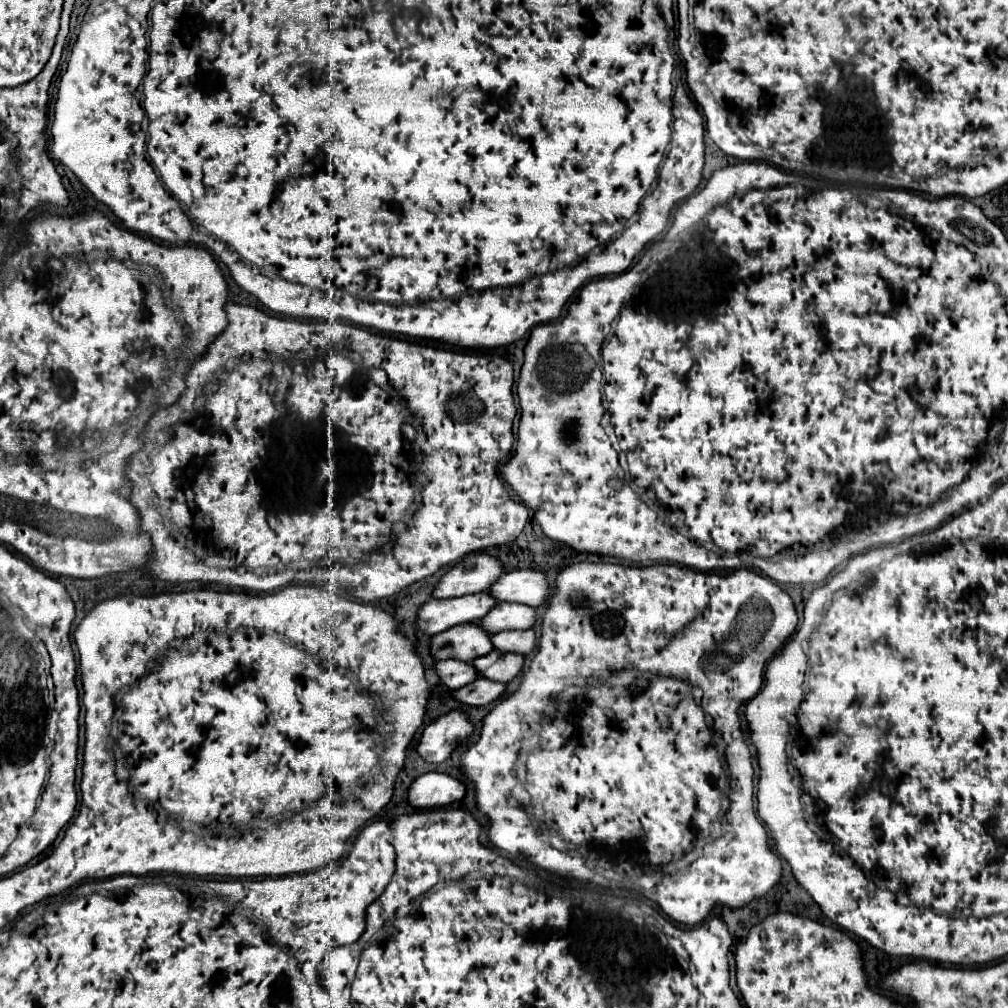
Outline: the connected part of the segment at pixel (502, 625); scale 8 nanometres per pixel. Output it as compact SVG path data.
M499 603L491 613L481 619L481 625L489 633L507 629L531 629L535 625L535 607L517 603Z

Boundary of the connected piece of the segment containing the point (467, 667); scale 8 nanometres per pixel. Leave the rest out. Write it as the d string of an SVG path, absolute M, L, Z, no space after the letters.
M445 659L445 661L437 661L435 667L441 675L441 681L453 691L461 689L477 679L477 673L473 673L473 663L469 663L469 661Z

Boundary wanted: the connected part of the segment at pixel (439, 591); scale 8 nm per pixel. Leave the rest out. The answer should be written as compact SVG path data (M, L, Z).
M471 553L441 577L433 597L449 599L487 591L497 577L505 575L505 571L505 565L495 557L489 557L487 553Z

